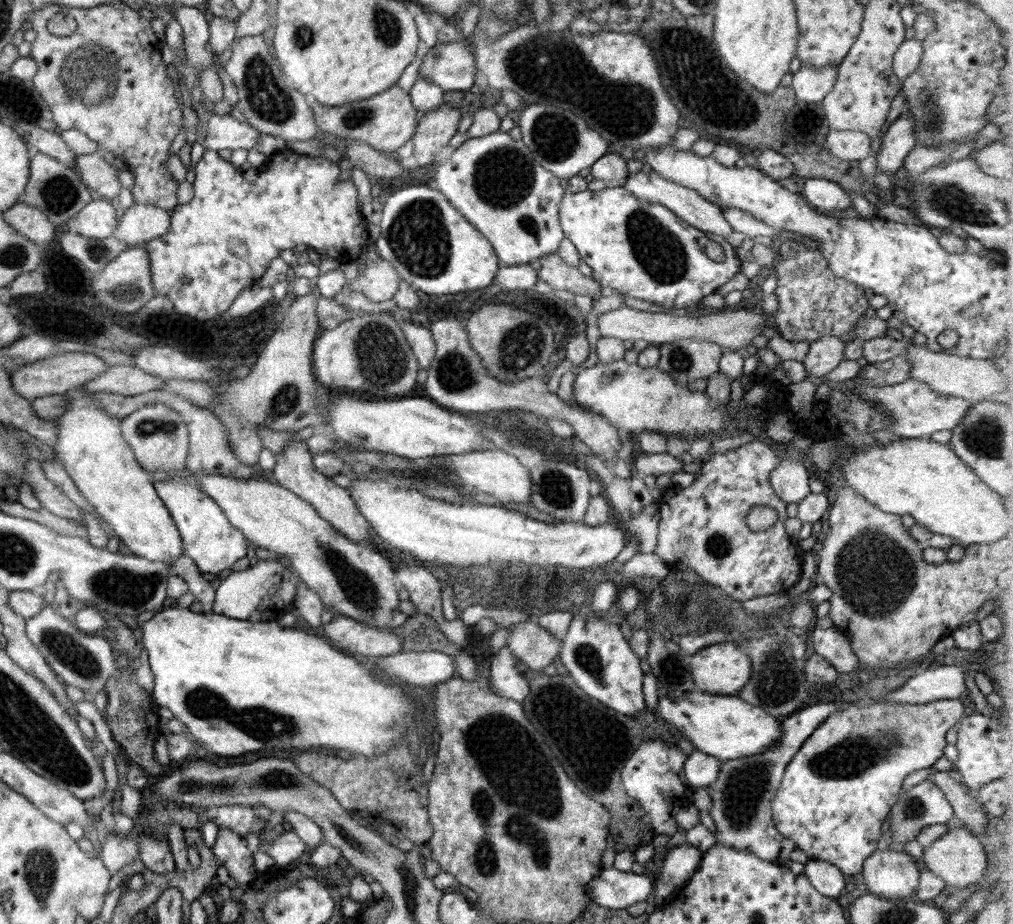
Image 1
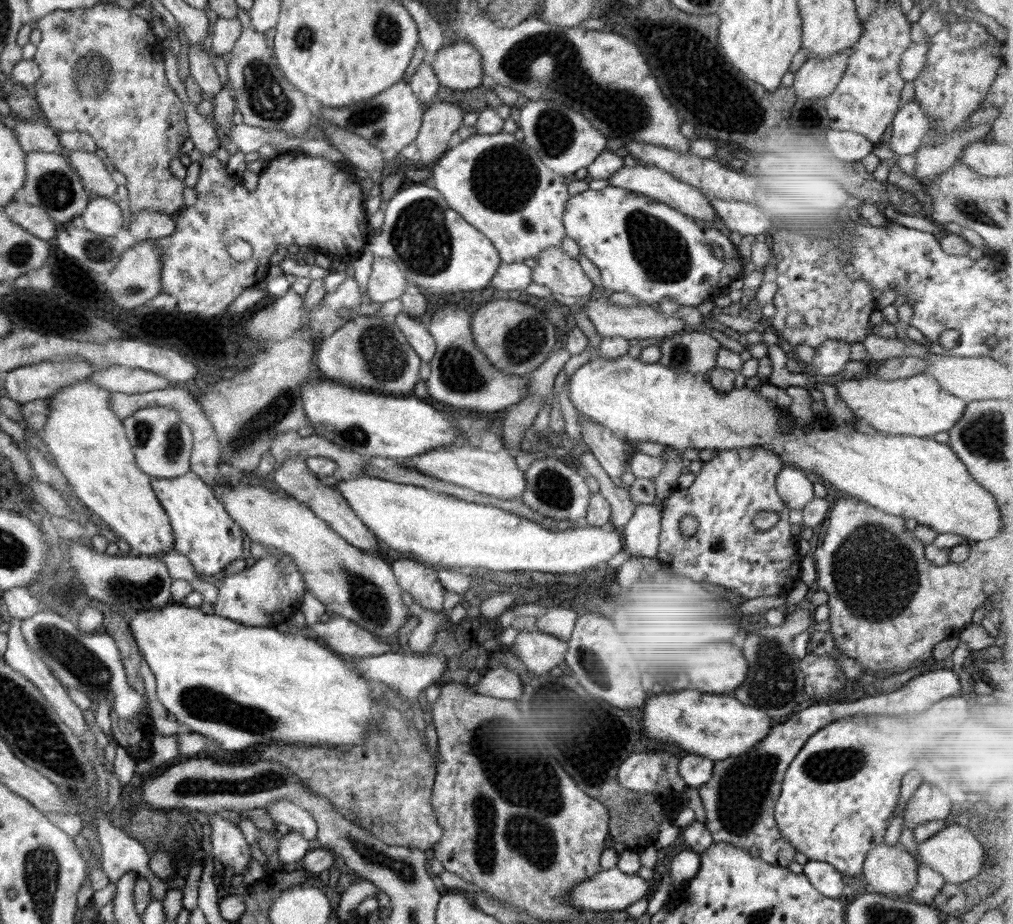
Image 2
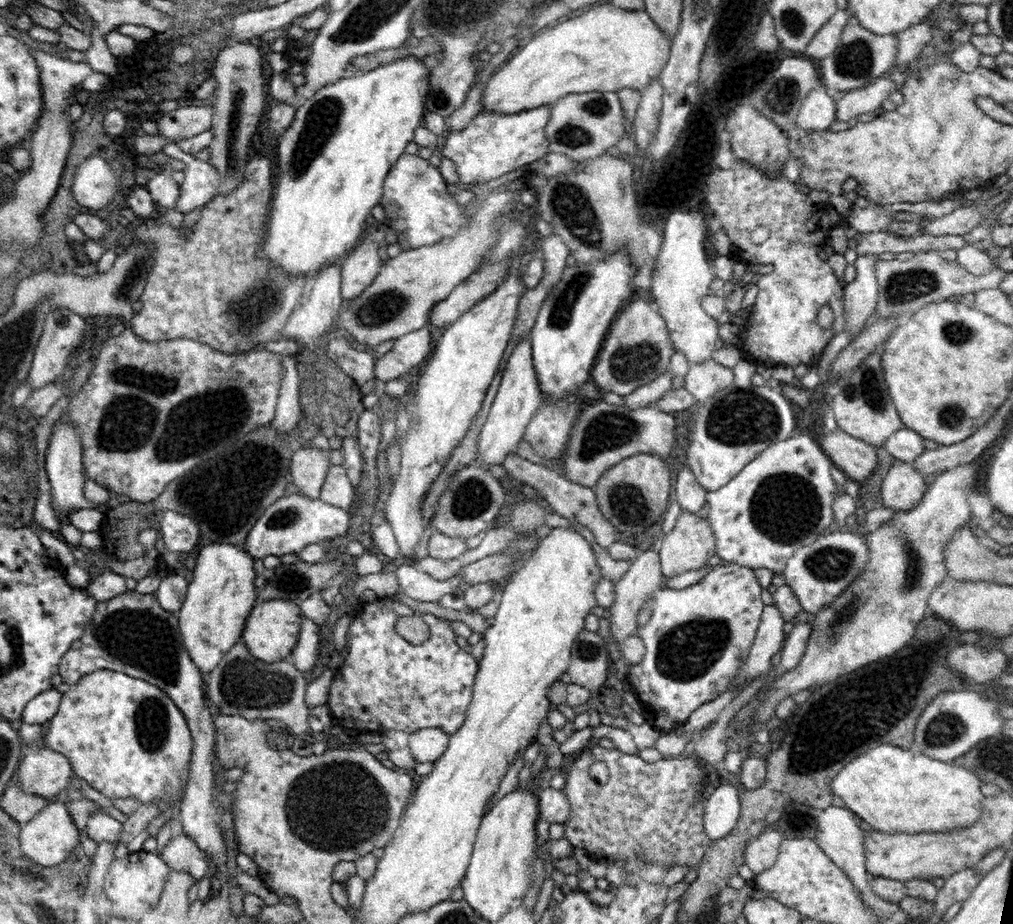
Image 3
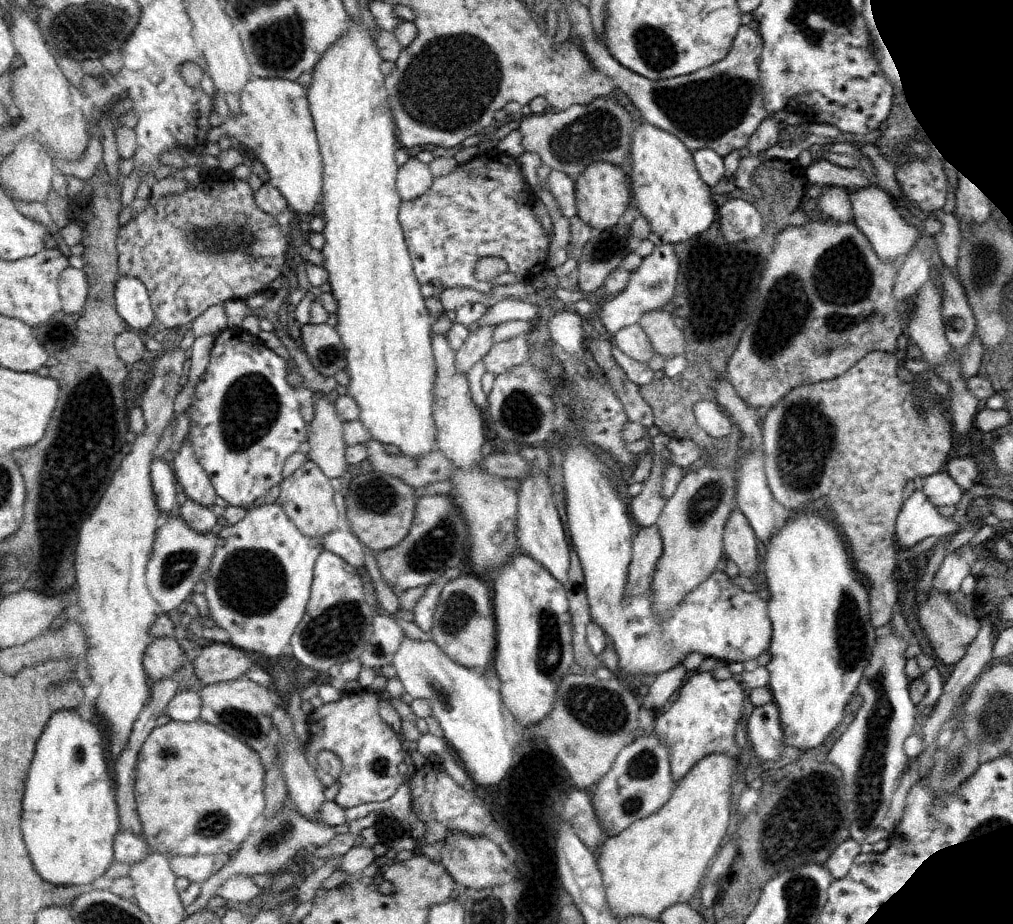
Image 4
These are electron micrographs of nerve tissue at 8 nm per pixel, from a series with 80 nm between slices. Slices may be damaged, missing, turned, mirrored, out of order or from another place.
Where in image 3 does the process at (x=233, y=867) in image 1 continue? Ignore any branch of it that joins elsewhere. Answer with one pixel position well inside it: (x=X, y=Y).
(x=188, y=120)

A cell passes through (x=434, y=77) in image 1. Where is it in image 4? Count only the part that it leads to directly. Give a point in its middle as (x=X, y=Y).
(x=163, y=657)

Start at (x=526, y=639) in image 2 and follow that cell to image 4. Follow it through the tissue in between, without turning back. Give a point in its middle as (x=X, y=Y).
(x=663, y=332)

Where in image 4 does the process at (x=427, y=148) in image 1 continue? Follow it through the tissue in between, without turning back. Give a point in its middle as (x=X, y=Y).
(x=218, y=661)

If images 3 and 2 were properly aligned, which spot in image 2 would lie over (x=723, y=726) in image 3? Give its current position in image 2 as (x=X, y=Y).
(x=731, y=205)

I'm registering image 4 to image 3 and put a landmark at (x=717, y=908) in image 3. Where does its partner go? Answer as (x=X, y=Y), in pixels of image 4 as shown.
(x=80, y=216)

